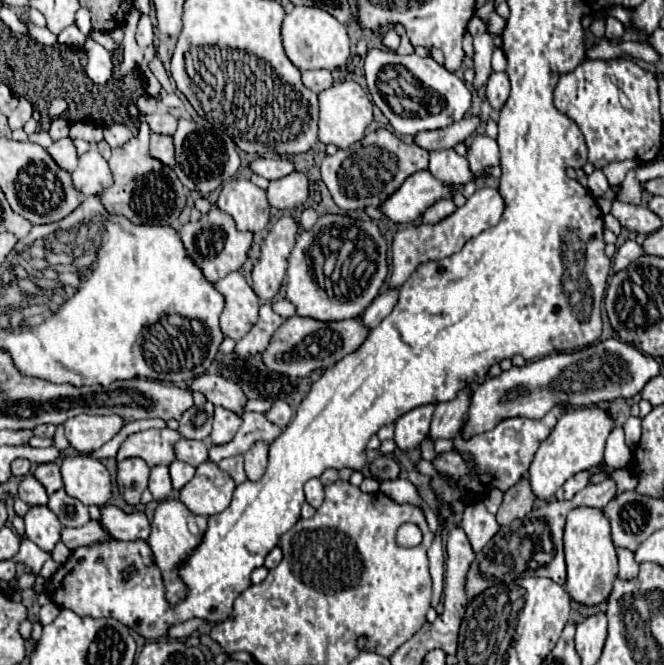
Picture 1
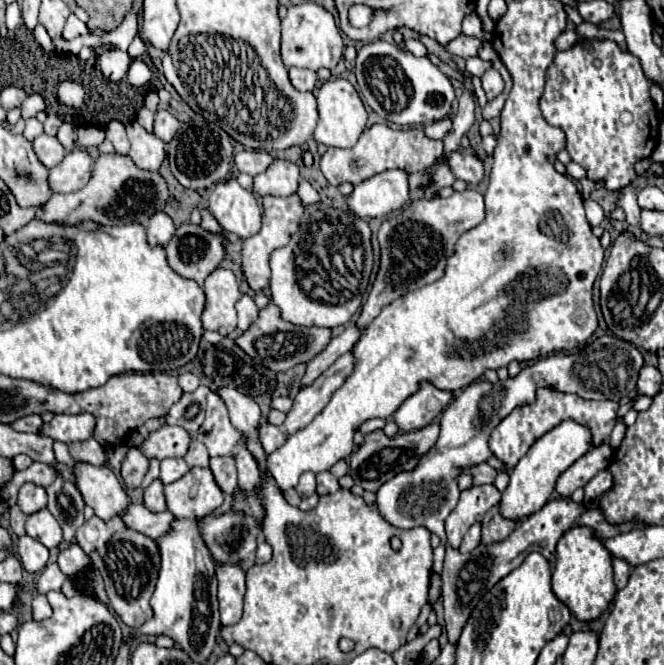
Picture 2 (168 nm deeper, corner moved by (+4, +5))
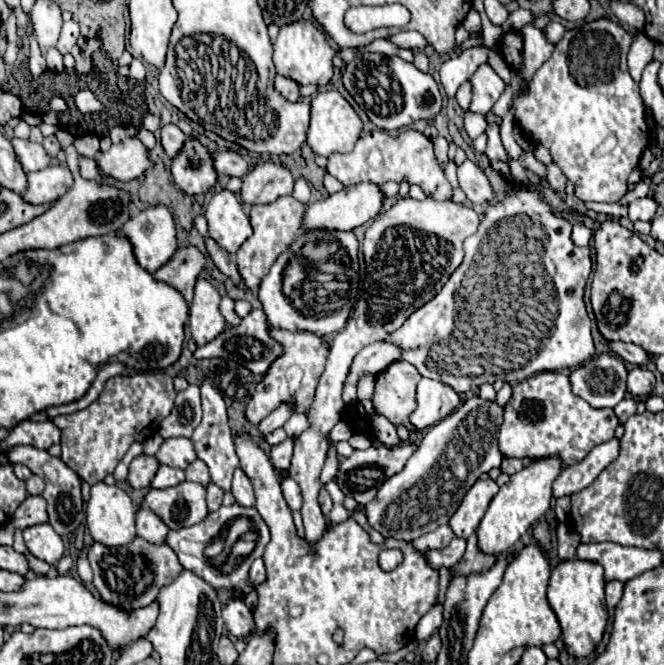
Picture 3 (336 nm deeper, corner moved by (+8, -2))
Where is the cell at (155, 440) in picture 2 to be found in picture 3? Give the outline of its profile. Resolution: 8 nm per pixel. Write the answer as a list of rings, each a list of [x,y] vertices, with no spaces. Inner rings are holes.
[[[167,438],[161,444],[155,458],[159,464],[167,464],[167,466],[175,466],[175,468],[185,470],[187,464],[191,464],[197,458],[197,454],[195,454],[189,438]]]

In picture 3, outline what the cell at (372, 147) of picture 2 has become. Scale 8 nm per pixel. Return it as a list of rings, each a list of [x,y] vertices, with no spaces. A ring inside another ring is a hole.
[[[371,130],[367,134],[363,134],[355,148],[347,154],[331,154],[327,168],[325,168],[331,176],[335,176],[343,186],[351,186],[351,184],[359,184],[359,182],[377,182],[377,184],[385,184],[389,180],[393,182],[403,182],[407,180],[409,184],[417,184],[421,186],[421,190],[435,198],[435,200],[449,200],[451,198],[451,184],[447,182],[443,170],[439,168],[435,154],[433,154],[433,142],[429,138],[425,138],[421,132],[417,130],[403,130],[399,134],[387,134],[385,130]]]

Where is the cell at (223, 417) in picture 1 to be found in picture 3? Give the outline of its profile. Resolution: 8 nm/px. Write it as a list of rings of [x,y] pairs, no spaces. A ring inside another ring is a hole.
[[[203,382],[201,384],[201,400],[203,400],[203,420],[195,428],[195,432],[191,436],[191,442],[195,446],[197,456],[209,466],[211,480],[215,484],[219,484],[227,492],[231,488],[233,470],[239,466],[239,458],[237,458],[235,448],[233,448],[231,428],[229,428],[229,420],[227,420],[227,406],[225,406],[223,398],[219,396],[219,392],[209,382]]]

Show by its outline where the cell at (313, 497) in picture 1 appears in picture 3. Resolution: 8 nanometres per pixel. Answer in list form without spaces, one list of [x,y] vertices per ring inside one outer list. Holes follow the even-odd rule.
[[[287,478],[287,480],[281,482],[281,490],[283,490],[283,496],[285,496],[289,508],[291,510],[299,510],[301,502],[303,502],[303,494],[301,494],[299,484],[293,478]]]

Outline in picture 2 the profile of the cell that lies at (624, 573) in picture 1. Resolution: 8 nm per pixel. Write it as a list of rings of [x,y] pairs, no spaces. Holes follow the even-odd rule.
[[[613,559],[613,575],[615,575],[615,587],[617,589],[623,589],[627,585],[629,573],[631,573],[631,567],[629,567],[627,561]]]

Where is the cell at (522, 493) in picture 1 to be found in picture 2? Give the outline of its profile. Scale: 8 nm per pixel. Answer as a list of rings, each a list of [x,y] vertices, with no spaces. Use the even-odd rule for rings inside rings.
[[[493,507],[485,513],[483,521],[481,521],[481,545],[491,545],[491,543],[499,543],[505,537],[509,537],[509,533],[515,529],[515,521],[503,519],[499,515],[499,507]]]

